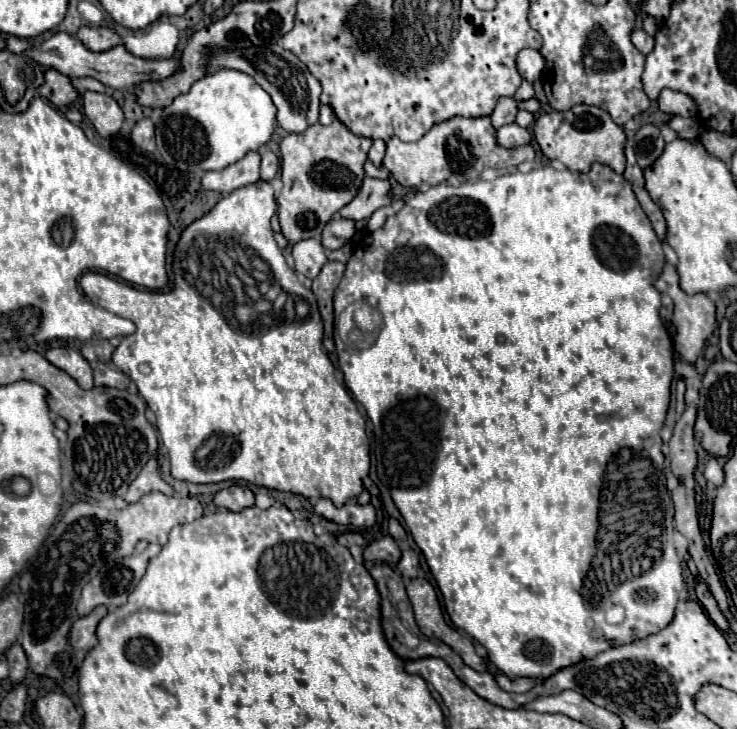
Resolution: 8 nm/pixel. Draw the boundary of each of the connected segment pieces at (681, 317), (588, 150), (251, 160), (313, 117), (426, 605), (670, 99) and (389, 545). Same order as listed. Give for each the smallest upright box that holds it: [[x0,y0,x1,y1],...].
[[659,266,717,364],[533,104,627,174],[201,152,259,194],[209,44,321,132],[407,578,487,672],[659,88,695,118],[363,536,401,564]]

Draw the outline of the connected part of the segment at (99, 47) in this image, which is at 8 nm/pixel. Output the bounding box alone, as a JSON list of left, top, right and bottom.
[77,26,123,52]

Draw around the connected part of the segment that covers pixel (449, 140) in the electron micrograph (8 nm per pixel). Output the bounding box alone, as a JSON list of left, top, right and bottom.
[383,118,497,188]

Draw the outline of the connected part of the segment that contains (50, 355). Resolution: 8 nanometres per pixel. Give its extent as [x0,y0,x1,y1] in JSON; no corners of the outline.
[45,348,93,390]

